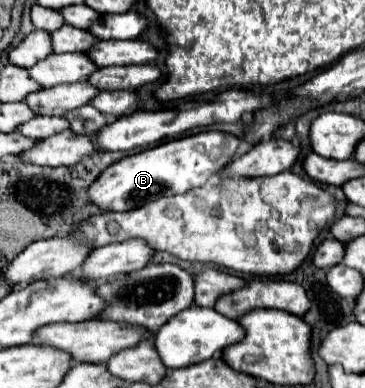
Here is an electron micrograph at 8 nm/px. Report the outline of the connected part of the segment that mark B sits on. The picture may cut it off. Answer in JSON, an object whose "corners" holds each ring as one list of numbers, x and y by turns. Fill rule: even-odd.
{"corners":[[202,131,198,135,172,139,136,155,122,157,120,161,106,167,88,187,88,201,100,211,130,211,160,197,182,195,212,179,212,175,234,157,238,143,240,141,234,135]]}

